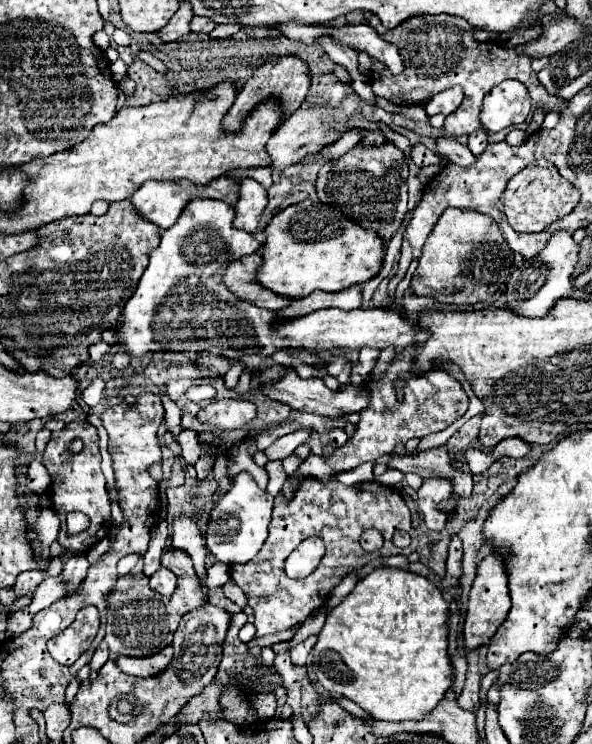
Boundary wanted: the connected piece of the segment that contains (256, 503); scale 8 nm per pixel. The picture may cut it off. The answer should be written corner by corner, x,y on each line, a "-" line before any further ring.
248,472
238,474
234,478
232,490
210,510
210,524
206,528
206,548
216,558
216,562
222,562
226,566
250,562
260,552
268,536
272,506
272,494
262,490

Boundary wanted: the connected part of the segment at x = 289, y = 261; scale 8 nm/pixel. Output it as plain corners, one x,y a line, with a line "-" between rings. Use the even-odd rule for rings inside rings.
304,200
278,212
266,226
264,264
258,270
258,282
268,290
300,300
314,290
340,292
352,284
372,280
384,262
384,242
360,224
330,210
320,200

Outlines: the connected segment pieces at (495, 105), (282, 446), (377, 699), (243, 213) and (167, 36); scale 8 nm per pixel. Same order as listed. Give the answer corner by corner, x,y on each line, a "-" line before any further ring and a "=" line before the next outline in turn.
504,80
486,96
480,112
480,122
488,132
500,132
526,120
530,112
528,90
516,80
=
300,428
292,434
286,434
282,438
278,438
270,448
266,448
266,458
268,460
284,460
288,458
300,444
306,444
308,438
312,434
312,428
=
376,568
336,606
312,650
312,668
318,682
332,694
340,694
360,708
364,708
374,720
402,722
422,720
444,698
452,686
452,662
448,658
448,602
442,592
424,576
398,568
=
244,178
242,188
240,188
240,200
234,206
236,210
234,228
254,234
260,222
260,214
264,212
266,204
268,204
268,192
256,180
=
180,2
178,12
174,14
174,18
158,32
158,38
162,42
180,42
188,32
190,32
190,20
192,20
194,12
190,8
188,2

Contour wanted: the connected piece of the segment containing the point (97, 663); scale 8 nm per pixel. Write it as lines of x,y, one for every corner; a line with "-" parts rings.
100,642
98,648
96,648
96,652
94,652
94,656
92,656
90,668
92,670
100,670
106,664
106,660
108,660
108,644
106,642

